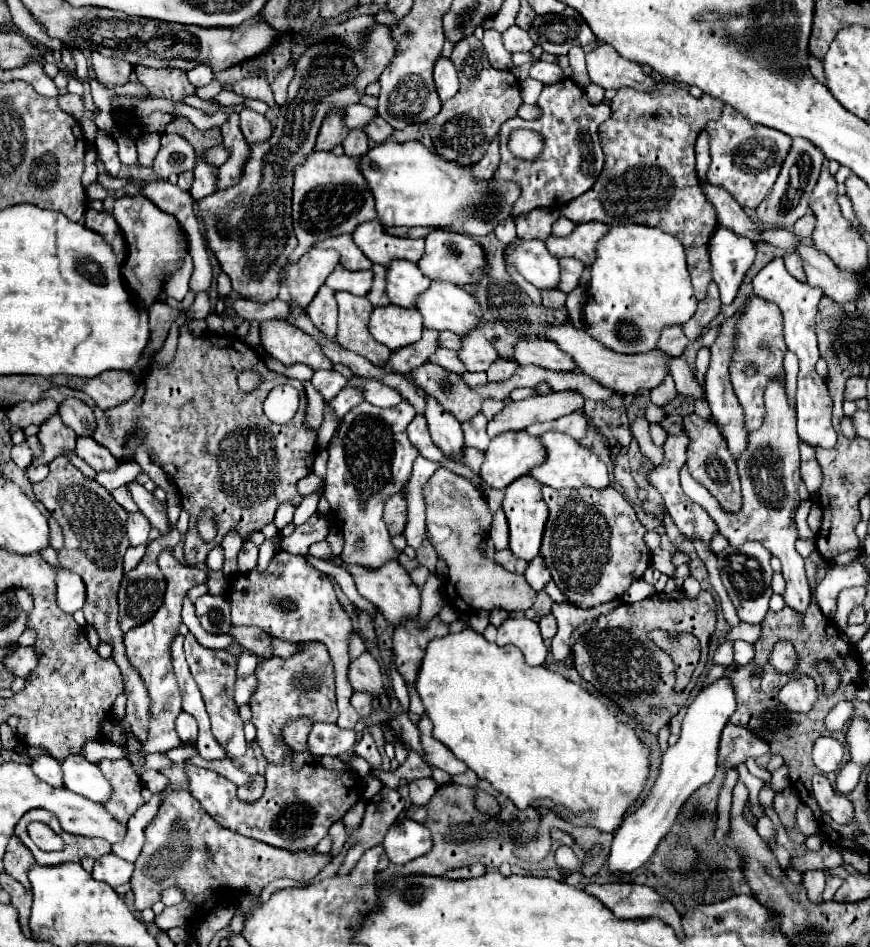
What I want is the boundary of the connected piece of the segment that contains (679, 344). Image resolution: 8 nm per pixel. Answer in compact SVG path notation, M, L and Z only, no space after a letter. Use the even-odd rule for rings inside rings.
M668 326L660 334L658 348L664 350L668 356L680 356L688 344L688 338L682 334L680 326Z

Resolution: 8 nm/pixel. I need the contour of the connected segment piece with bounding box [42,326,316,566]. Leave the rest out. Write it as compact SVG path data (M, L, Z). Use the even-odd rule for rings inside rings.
M182 326L178 334L178 348L174 360L168 364L154 362L150 366L150 372L142 378L142 394L134 394L128 402L112 410L102 412L96 406L96 402L88 398L88 394L76 394L76 390L68 386L54 386L48 390L48 394L42 394L42 398L52 398L58 404L64 398L80 398L96 414L96 430L92 438L98 444L106 446L118 462L136 462L134 460L136 450L144 446L150 460L172 476L178 494L182 498L182 508L188 510L186 502L190 502L190 510L188 510L190 528L184 540L184 558L190 566L206 562L208 552L222 542L228 530L236 528L242 536L242 541L248 541L251 532L260 531L266 524L273 522L276 508L282 502L290 500L294 504L300 504L302 496L296 490L296 482L312 472L312 464L316 458L316 432L310 432L302 424L306 412L306 396L302 382L268 370L262 356L258 356L254 348L250 348L234 334L226 334L226 336L204 334L194 338L188 326ZM246 370L260 376L260 386L254 392L242 392L238 388L238 374ZM280 384L292 384L300 392L300 408L288 424L270 422L262 410L262 402L268 396L268 392ZM204 508L212 510L216 522L216 538L212 542L204 542L202 536L198 534L198 518Z

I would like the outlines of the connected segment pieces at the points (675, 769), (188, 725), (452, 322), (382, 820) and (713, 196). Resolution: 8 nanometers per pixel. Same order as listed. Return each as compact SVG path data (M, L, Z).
M722 676L714 680L712 684L704 686L694 702L688 706L688 712L682 722L680 738L674 746L666 750L662 756L658 778L642 802L638 810L628 814L622 822L622 826L614 832L614 842L608 856L608 872L612 876L630 874L636 868L640 868L658 848L660 840L670 832L674 826L680 808L684 802L704 784L712 782L716 768L718 768L718 746L720 746L720 734L728 722L728 718L736 712L736 694L732 680Z
M182 712L176 718L176 732L178 732L182 742L194 742L196 736L198 736L198 722L196 722L196 718L192 718L190 714Z
M432 280L432 286L420 294L416 308L424 316L424 328L452 330L458 336L472 330L482 318L474 296L450 282Z
M384 786L366 804L366 812L364 812L360 826L352 830L350 838L354 838L354 844L348 848L346 858L344 858L338 872L348 874L368 848L380 844L384 840L384 834L388 832L388 828L402 814L402 810L404 810L404 798L400 796L400 792Z
M700 182L700 186L702 186L708 202L712 202L712 206L716 208L718 222L722 222L726 228L730 228L738 236L748 236L750 240L758 238L758 234L760 234L758 228L752 224L752 220L744 214L740 204L724 188L712 186L708 182Z

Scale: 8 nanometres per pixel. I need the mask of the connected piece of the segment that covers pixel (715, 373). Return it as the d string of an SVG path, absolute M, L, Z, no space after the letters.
M726 318L726 322L720 328L716 342L710 346L712 358L710 358L710 368L706 372L706 400L710 404L712 418L716 418L716 424L718 424L726 444L728 444L728 450L730 450L732 458L736 460L744 452L744 446L748 446L748 432L744 430L744 410L740 410L740 402L736 402L736 394L734 394L730 378L728 378L728 362L730 362L730 354L732 354L734 324L736 322L732 318Z

